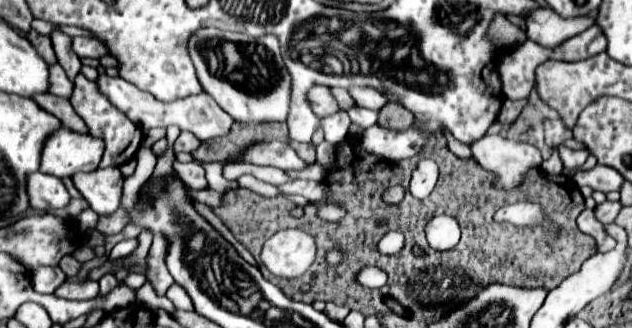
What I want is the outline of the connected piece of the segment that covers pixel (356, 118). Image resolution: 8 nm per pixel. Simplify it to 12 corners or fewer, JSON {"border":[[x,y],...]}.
{"border":[[357,106],[349,110],[351,122],[369,128],[377,124],[379,112]]}

